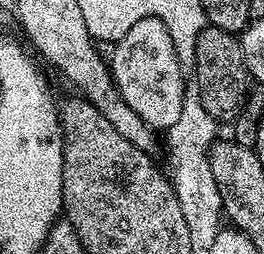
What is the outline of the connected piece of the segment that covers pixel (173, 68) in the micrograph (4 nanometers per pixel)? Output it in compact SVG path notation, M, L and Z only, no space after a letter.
M145 17L137 21L137 25L129 29L129 33L118 39L113 50L115 52L109 55L109 66L113 82L119 88L121 97L152 129L160 129L159 127L168 129L173 126L182 109L185 76L179 70L178 57L173 41L169 37L169 29L165 29L165 25L159 19Z

